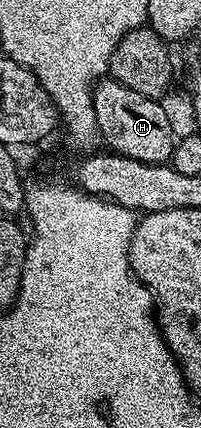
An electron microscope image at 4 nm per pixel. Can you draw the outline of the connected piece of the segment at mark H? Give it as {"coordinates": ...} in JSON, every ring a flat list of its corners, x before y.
{"coordinates":[[103,79,94,87,94,110,98,124,97,136,106,140,105,148,140,163,160,165,169,162,176,132,170,126,170,117,161,100,140,95,132,87,113,79]]}

